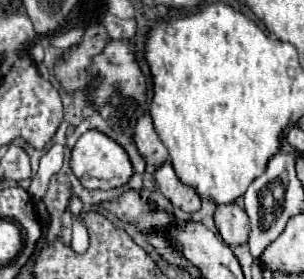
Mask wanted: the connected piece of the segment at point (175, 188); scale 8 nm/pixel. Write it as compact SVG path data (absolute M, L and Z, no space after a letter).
M165 162L155 170L155 182L159 190L173 202L173 206L181 208L183 212L197 212L201 208L199 194L195 192L193 186L183 184L177 178L171 162Z

